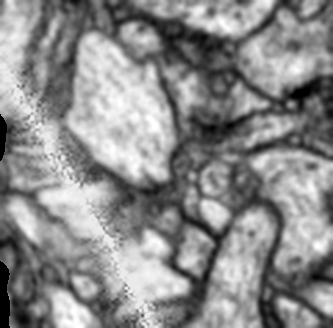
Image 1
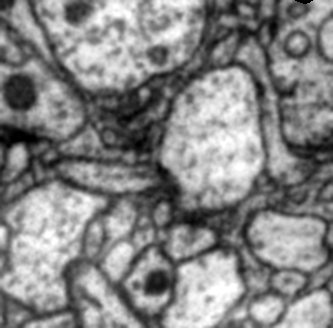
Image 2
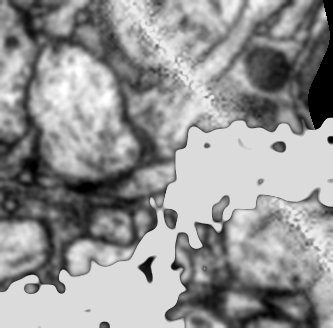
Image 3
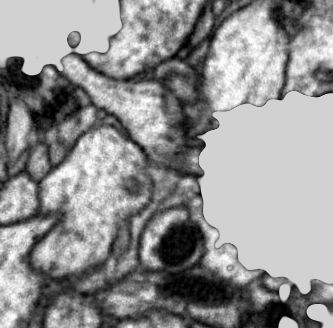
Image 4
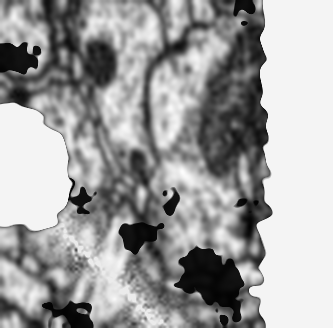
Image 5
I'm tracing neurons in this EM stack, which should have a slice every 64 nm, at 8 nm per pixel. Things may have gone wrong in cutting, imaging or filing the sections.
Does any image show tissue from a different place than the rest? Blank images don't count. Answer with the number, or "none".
5

